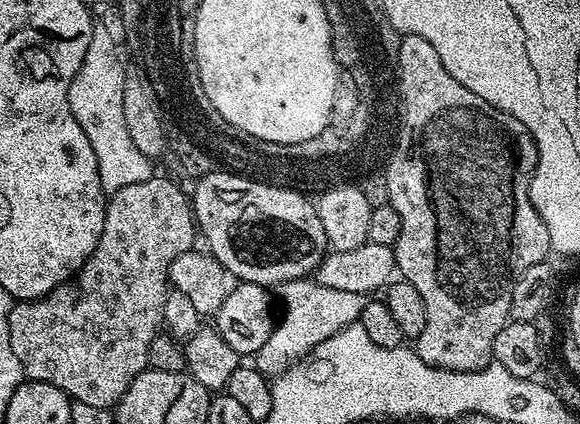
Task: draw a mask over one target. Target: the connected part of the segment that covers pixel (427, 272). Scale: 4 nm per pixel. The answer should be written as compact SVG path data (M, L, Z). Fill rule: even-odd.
M403 35L402 41L396 53L396 87L400 93L400 105L404 108L403 122L412 138L412 154L410 156L420 156L422 160L422 184L420 184L420 168L416 166L416 160L408 158L406 166L412 166L410 172L406 174L408 180L408 190L412 186L412 198L410 206L406 206L406 212L400 213L400 238L396 238L394 243L394 266L397 275L406 280L416 290L420 290L420 298L424 298L424 310L428 310L428 322L424 322L424 334L416 337L416 351L420 358L428 366L436 366L444 370L456 370L457 372L471 372L487 368L494 360L494 343L496 334L504 330L504 326L510 320L510 303L512 302L512 286L528 266L536 266L547 259L546 255L551 255L550 239L548 238L548 226L544 226L544 218L536 214L536 210L530 201L530 178L534 175L534 167L538 165L538 151L534 145L532 134L528 134L526 127L512 114L504 114L496 110L496 106L484 102L472 90L460 86L448 70L444 70L444 62L440 62L440 54L436 54L428 42L419 36Z

